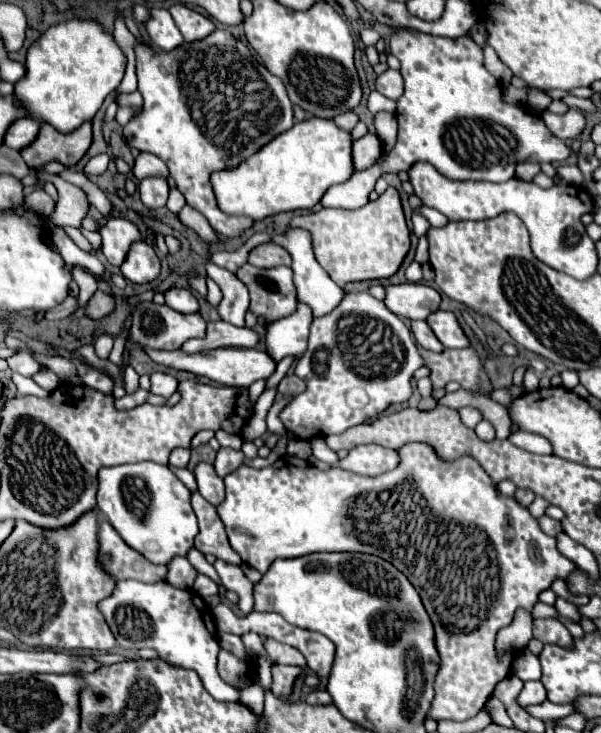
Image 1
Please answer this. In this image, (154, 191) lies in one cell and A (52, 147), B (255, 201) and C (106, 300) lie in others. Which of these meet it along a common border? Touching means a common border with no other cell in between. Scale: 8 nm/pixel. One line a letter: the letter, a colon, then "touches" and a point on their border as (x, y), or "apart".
A: apart
B: apart
C: apart

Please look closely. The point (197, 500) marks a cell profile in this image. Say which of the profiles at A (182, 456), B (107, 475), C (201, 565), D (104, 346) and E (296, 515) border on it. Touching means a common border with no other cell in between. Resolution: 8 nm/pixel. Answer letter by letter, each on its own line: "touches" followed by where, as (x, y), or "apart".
A: apart
B: touches (196, 517)
C: touches (198, 550)
D: apart
E: touches (227, 535)

